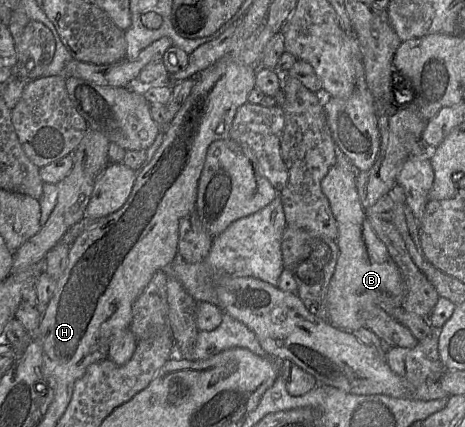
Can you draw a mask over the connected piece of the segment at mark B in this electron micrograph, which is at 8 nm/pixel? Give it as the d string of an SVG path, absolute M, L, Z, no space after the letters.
M336 145L336 163L321 182L324 195L338 225L339 254L335 272L327 293L329 322L345 331L355 331L363 326L363 306L399 306L405 295L400 270L388 253L385 244L372 229L360 201L356 185L357 171L349 158Z

